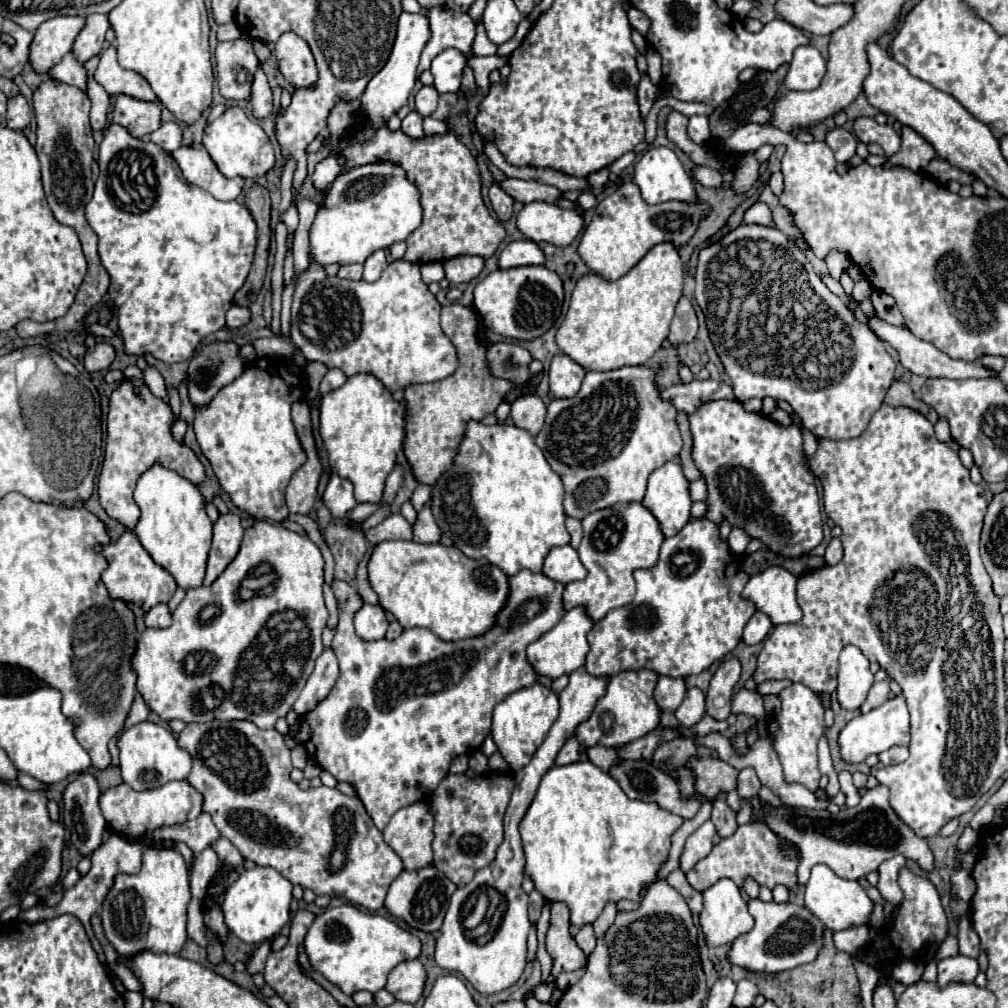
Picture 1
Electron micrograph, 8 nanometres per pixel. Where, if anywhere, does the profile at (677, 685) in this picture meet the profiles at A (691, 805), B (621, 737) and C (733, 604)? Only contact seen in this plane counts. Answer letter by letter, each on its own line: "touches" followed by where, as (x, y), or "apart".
A: apart
B: touches (654, 697)
C: touches (672, 677)

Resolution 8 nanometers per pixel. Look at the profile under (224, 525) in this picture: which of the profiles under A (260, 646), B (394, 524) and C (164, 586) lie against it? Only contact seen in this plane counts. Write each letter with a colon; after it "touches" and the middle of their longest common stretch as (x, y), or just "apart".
A: touches (228, 563)
B: apart
C: apart

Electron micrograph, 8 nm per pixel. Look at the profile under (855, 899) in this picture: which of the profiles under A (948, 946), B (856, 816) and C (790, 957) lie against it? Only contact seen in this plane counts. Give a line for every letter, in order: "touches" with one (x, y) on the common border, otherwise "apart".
A: apart
B: touches (831, 871)
C: touches (815, 916)

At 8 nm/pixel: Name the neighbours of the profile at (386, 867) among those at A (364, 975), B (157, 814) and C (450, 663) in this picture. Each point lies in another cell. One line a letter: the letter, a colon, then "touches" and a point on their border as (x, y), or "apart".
A: touches (358, 906)
B: touches (198, 790)
C: touches (367, 812)

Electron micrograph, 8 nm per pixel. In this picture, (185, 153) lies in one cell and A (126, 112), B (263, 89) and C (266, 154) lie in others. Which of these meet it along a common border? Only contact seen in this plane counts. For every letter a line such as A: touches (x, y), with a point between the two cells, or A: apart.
A: apart
B: apart
C: touches (217, 166)

